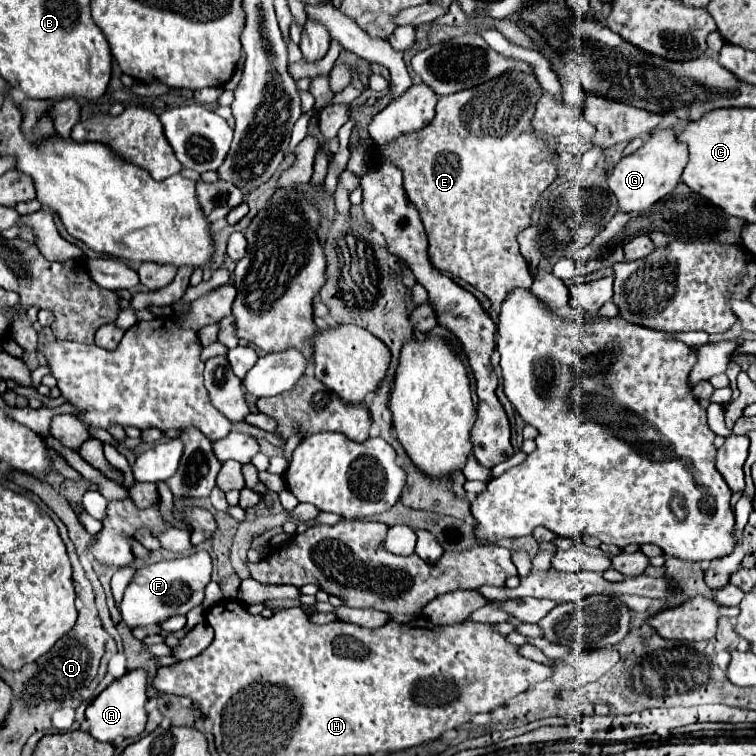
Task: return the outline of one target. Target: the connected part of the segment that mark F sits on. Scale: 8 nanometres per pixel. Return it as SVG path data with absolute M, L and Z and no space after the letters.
M199 550L185 558L155 562L145 568L139 568L119 604L121 616L131 628L161 624L171 616L185 616L191 608L203 602L205 586L209 584L209 580L211 580L211 558L205 550Z

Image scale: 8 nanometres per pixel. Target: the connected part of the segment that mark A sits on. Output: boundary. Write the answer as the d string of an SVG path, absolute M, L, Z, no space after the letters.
M143 668L129 670L121 678L117 678L111 686L107 686L87 708L85 716L89 722L89 734L101 742L115 742L117 736L131 738L139 736L147 724L147 672Z

